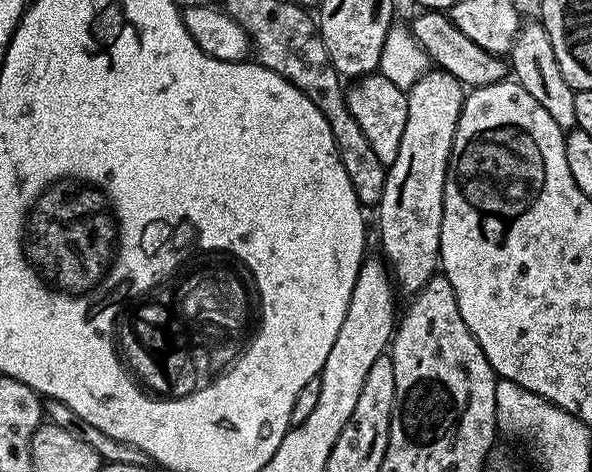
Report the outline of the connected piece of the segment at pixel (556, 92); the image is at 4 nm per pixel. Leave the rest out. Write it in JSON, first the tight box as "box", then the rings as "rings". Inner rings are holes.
{"box":[510,22,576,130],"rings":[[[539,22],[521,23],[520,33],[516,35],[516,40],[512,43],[510,53],[510,72],[517,84],[522,85],[526,94],[558,122],[558,126],[565,130],[571,130],[576,127],[574,118],[574,98],[576,92],[562,78],[562,69],[558,67],[558,58],[554,58],[554,46],[550,46],[550,34],[546,34],[544,25]]]}

